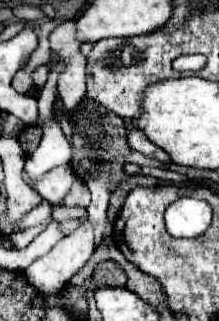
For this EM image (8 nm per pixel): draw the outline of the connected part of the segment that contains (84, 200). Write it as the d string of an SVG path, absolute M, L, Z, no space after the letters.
M74 181L72 183L72 189L70 189L70 193L64 197L64 201L62 201L62 205L78 205L78 207L88 207L90 205L90 191L88 191L88 187L84 185L84 181Z

